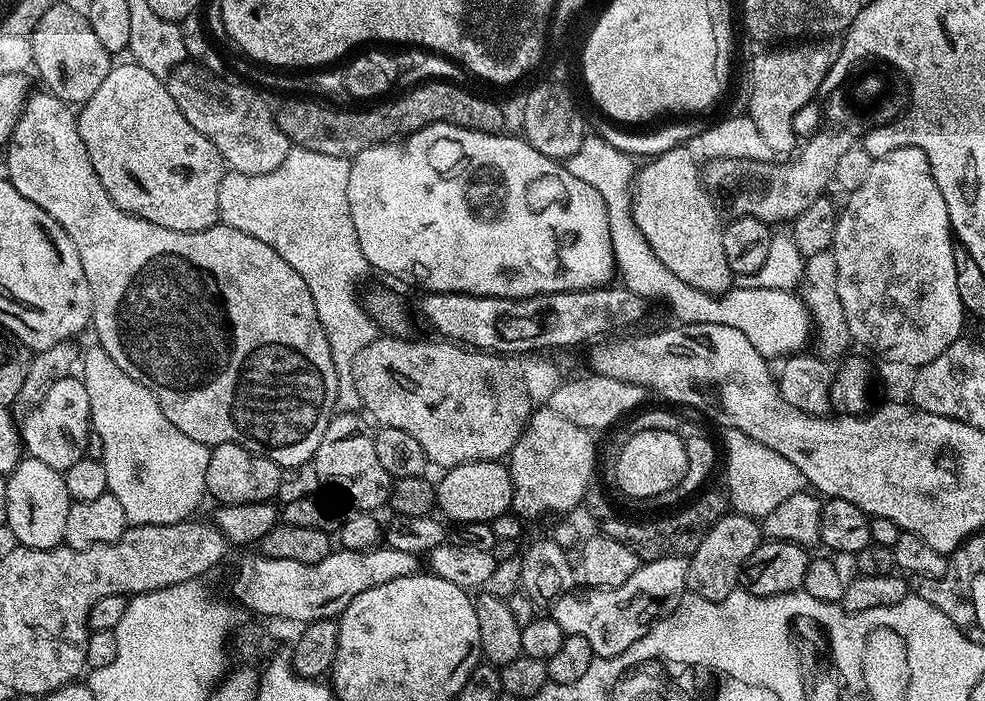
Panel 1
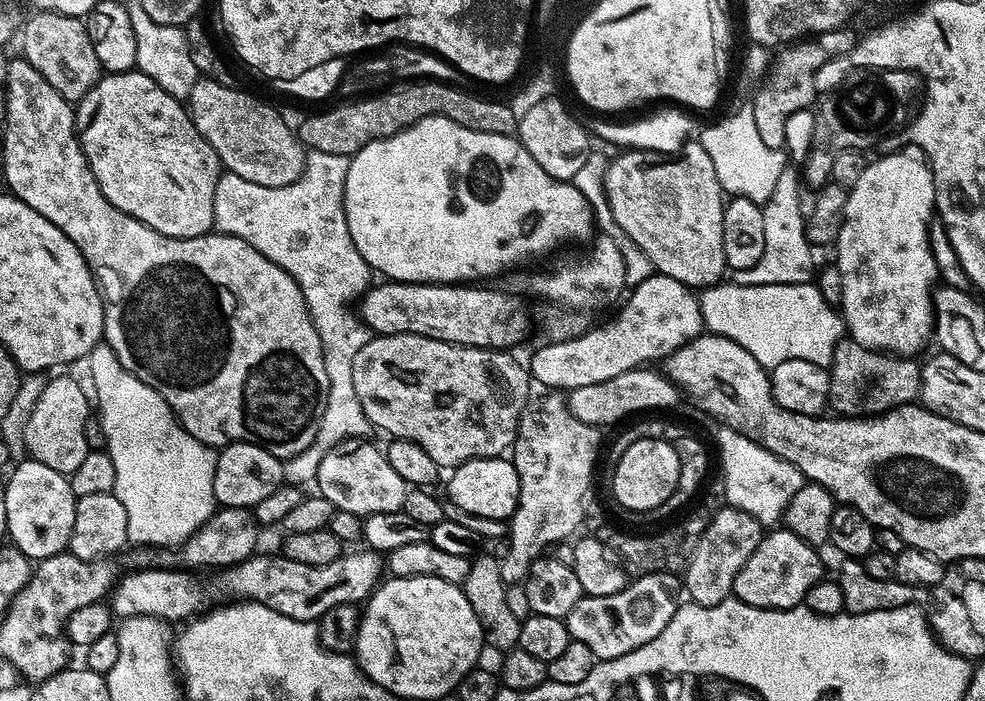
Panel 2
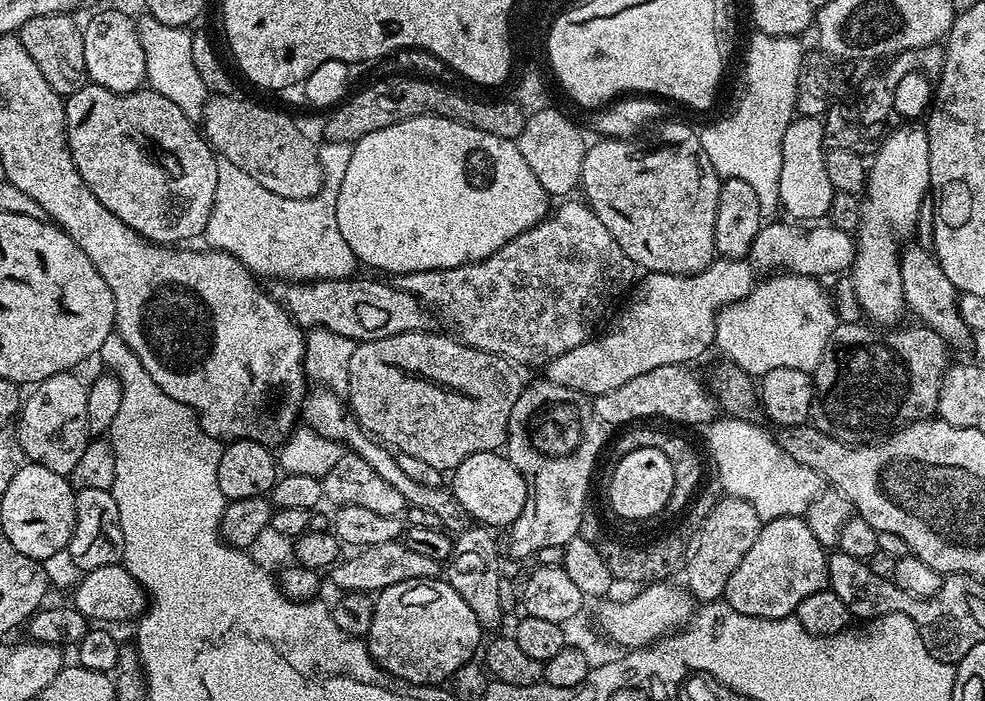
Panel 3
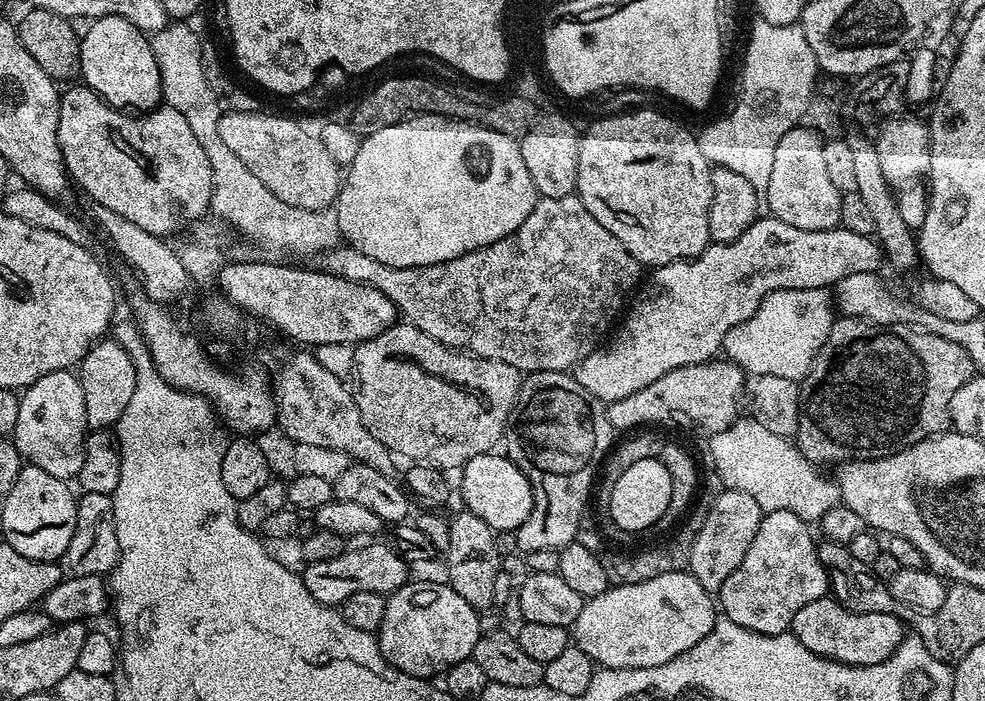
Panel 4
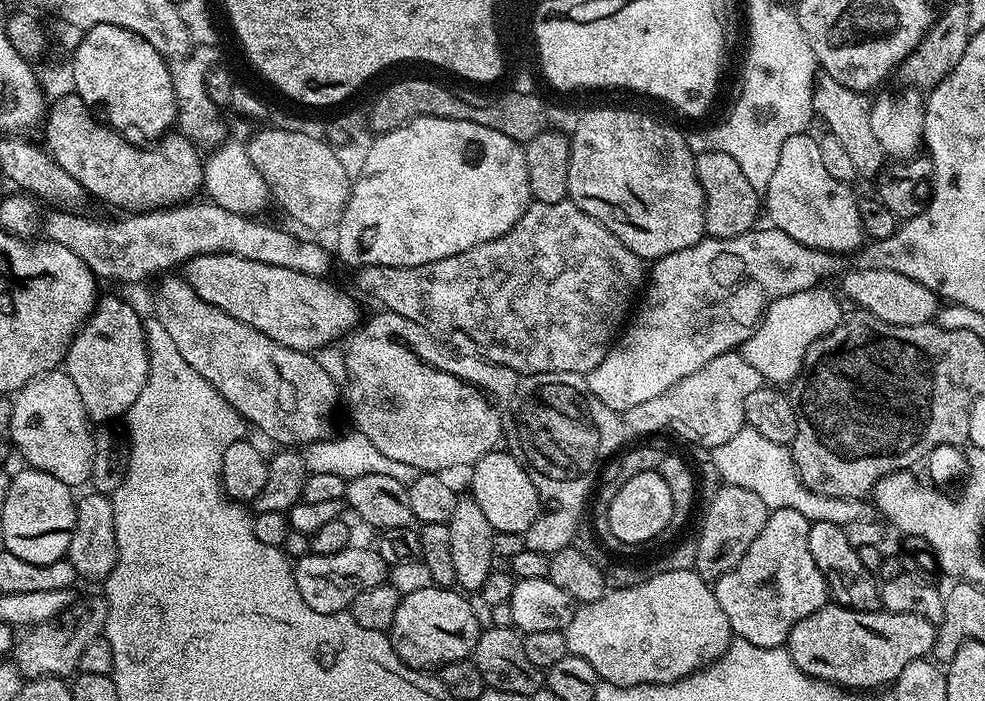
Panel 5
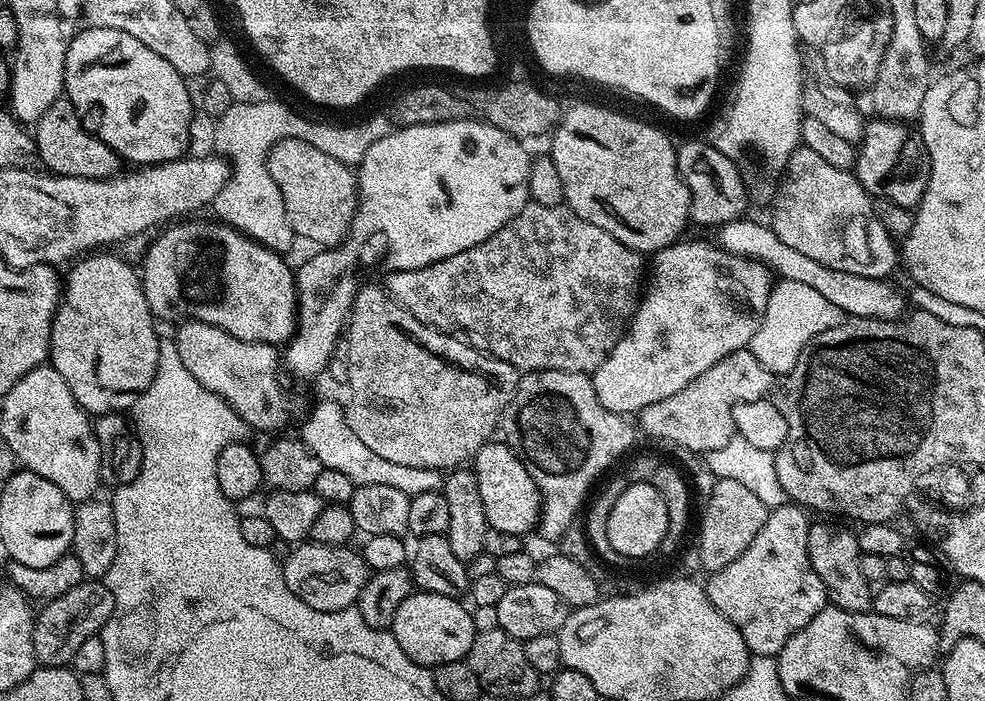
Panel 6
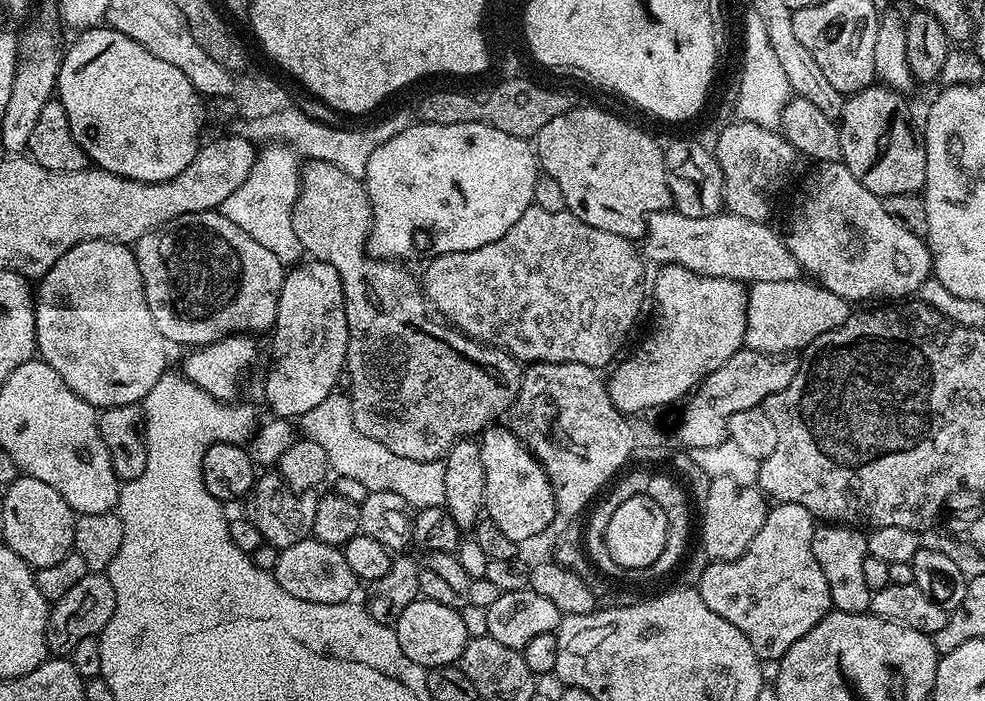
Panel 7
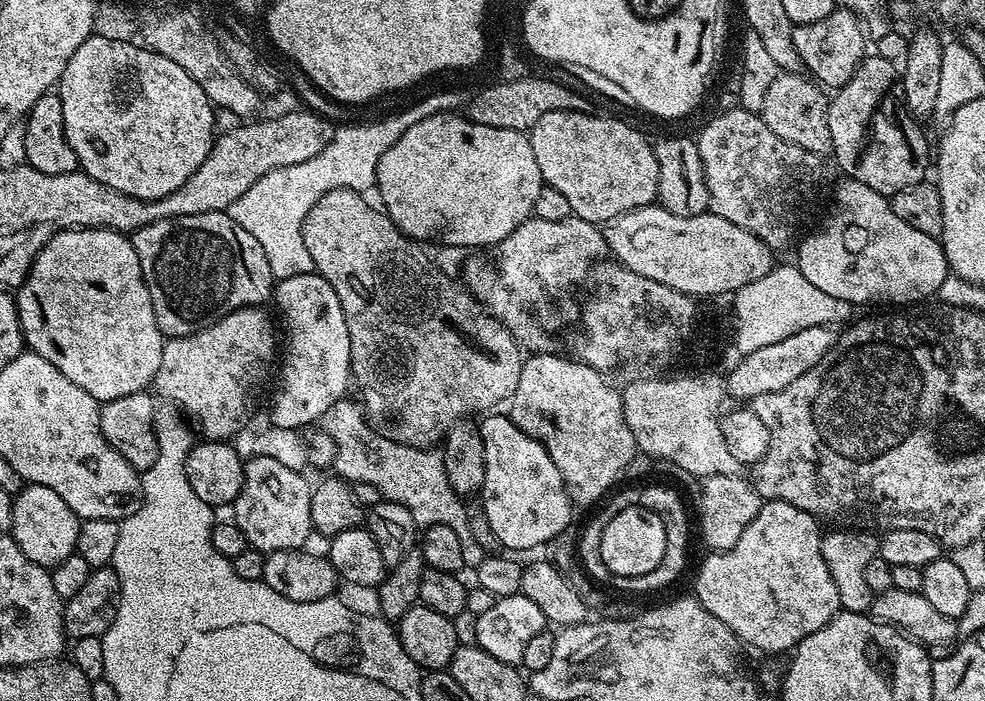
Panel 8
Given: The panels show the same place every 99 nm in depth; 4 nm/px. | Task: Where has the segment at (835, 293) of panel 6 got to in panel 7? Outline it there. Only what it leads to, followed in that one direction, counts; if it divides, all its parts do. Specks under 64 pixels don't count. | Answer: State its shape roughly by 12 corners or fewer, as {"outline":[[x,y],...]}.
{"outline":[[655,212],[642,255],[745,286],[801,279],[772,226]]}

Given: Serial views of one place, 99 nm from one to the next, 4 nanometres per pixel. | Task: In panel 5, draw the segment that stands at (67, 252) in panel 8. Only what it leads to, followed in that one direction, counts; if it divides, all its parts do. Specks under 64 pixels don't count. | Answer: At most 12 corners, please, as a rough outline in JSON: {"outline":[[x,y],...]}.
{"outline":[[101,295],[64,356],[89,421],[116,422],[148,377],[144,322]]}

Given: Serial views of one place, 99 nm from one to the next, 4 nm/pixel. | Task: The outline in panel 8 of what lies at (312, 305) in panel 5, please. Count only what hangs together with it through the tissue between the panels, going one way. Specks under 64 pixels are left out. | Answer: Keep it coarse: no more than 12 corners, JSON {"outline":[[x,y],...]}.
{"outline":[[227,211],[130,239],[165,337],[263,305],[266,250]]}

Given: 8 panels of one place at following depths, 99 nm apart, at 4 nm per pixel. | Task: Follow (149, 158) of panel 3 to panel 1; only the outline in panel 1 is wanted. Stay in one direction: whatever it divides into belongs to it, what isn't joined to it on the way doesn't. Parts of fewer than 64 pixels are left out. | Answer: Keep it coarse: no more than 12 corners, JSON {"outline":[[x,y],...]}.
{"outline":[[117,63],[76,128],[122,211],[220,219],[222,154],[161,77]]}

